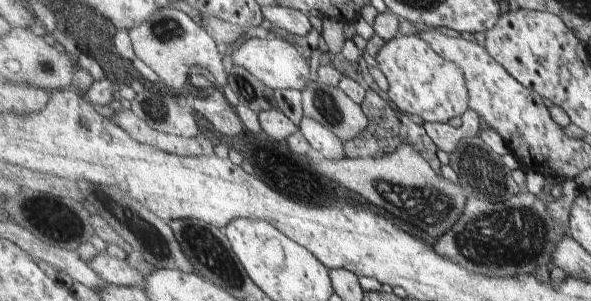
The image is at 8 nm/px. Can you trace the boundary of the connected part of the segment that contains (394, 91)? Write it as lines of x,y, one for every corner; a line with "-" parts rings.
399,35
388,41
375,59
389,82
387,97
407,116
427,122
449,122
455,116
463,116
469,106
469,89
458,64
441,56
421,35

